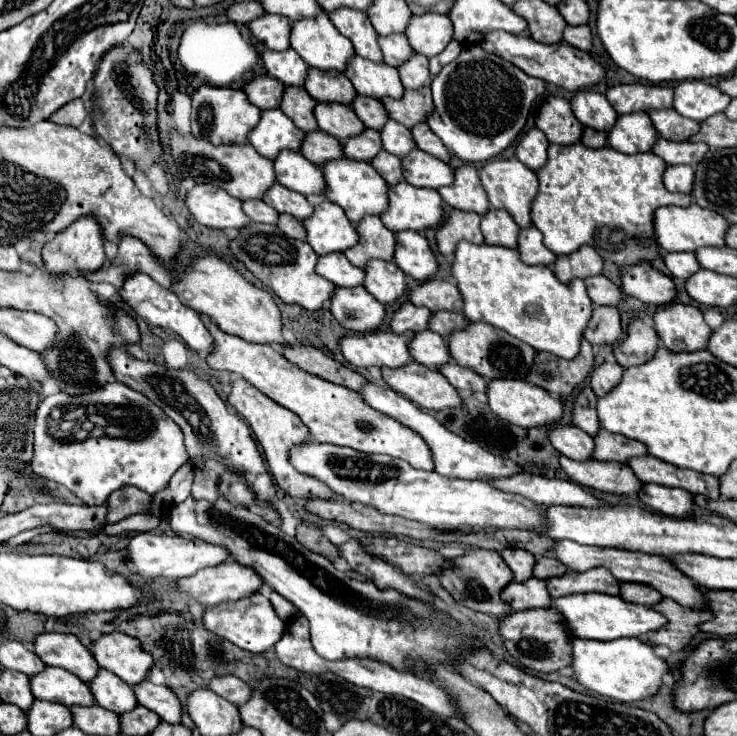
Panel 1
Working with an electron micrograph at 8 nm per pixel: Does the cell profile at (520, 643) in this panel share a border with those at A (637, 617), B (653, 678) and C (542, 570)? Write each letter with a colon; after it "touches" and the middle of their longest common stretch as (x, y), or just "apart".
A: touches (563, 621)
B: touches (571, 653)
C: apart

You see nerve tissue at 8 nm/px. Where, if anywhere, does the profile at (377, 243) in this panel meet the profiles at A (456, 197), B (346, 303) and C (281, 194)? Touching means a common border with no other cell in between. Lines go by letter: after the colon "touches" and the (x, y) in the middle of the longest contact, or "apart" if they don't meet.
A: apart
B: apart
C: apart

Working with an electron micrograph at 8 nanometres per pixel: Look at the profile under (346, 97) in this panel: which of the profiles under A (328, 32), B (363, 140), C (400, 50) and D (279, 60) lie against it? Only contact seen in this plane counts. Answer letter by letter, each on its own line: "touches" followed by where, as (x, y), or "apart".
A: touches (325, 70)
B: apart
C: apart
D: touches (306, 76)

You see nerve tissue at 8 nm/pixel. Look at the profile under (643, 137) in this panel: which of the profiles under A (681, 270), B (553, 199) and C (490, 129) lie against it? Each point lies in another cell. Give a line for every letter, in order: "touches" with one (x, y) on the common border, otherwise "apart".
A: apart
B: touches (627, 153)
C: apart

